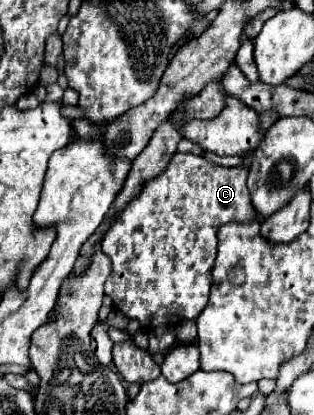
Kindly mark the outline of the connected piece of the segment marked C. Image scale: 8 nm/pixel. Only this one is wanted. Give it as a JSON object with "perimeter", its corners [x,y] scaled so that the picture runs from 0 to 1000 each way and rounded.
{"perimeter":[[[564,366],[506,424],[449,443],[443,472],[385,506],[322,583],[328,607],[354,622],[354,670],[334,680],[334,708],[354,713],[360,737],[404,766],[443,771],[462,790],[557,781],[583,766],[621,771],[666,723],[697,545],[729,535],[806,535],[818,525],[780,434],[780,400],[710,405],[640,376]]]}

